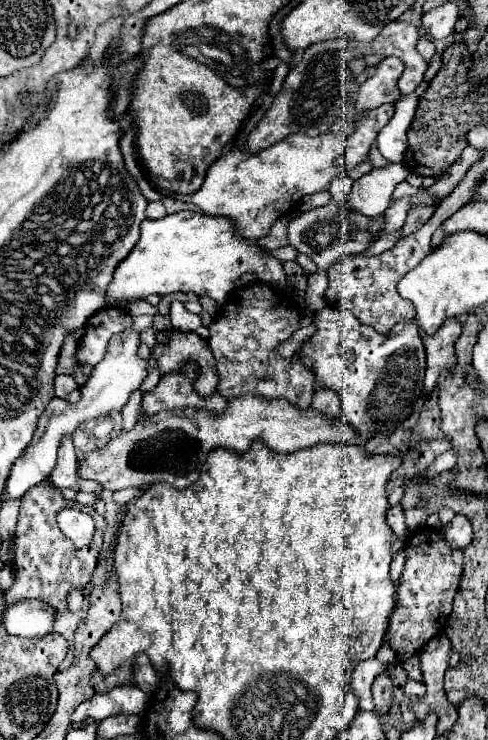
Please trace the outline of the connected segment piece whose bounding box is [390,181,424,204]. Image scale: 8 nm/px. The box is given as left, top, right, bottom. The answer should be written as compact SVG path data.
M406 181L400 182L400 184L396 184L396 188L394 188L394 192L392 192L392 198L390 198L390 204L394 204L394 202L396 202L396 200L400 200L400 198L424 192L422 188L423 187L415 188L409 185L408 182Z

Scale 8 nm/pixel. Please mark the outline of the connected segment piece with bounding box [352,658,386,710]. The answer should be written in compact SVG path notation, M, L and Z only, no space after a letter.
M378 658L364 660L356 666L354 670L354 680L352 680L352 690L360 702L362 710L372 710L372 698L370 698L370 686L376 676L386 672L386 664L380 662Z

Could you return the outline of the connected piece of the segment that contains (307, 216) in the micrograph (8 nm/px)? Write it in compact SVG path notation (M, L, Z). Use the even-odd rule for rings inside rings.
M345 173L339 174L336 180L330 184L330 204L324 208L316 208L310 212L302 212L292 216L288 222L288 244L296 248L302 254L308 254L316 266L318 266L318 276L324 276L326 270L332 266L334 260L346 254L358 254L364 252L372 240L368 228L374 222L374 218L364 216L360 212L348 212L344 210L344 200L348 198L354 180Z

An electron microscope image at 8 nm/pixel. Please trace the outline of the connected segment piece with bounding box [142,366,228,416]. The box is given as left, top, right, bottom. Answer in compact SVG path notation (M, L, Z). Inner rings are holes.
M186 366L184 372L162 376L154 390L142 394L144 414L150 416L160 410L174 410L174 408L196 408L196 410L206 410L210 414L222 414L228 406L228 400L222 398L220 394L214 394L210 398L198 396L192 390L194 374L196 368Z

